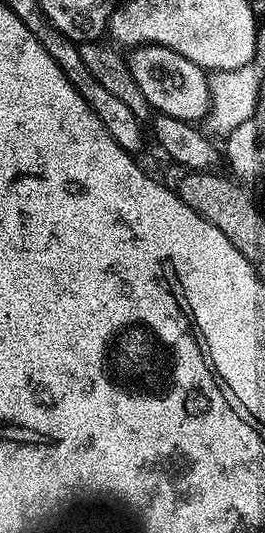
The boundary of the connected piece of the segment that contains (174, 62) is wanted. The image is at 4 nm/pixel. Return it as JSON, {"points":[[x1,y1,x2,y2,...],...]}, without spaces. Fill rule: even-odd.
{"points":[[141,45,127,53,126,61,128,71,133,75,134,82,145,96,150,109,161,116,189,122,200,122,207,117,210,98,209,73,190,62,190,58,182,58,182,54,169,48]]}

